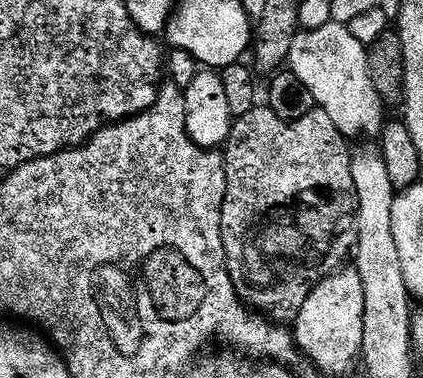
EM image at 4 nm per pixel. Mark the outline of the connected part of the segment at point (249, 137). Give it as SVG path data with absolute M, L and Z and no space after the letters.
M259 104L252 112L233 119L229 141L224 146L224 157L226 159L226 199L222 209L222 239L224 240L224 252L227 263L239 266L250 278L234 278L234 291L239 298L246 303L247 307L261 312L269 321L275 324L290 324L297 318L300 308L304 308L304 300L318 283L333 274L335 270L343 265L346 257L351 257L352 251L358 244L358 197L356 196L356 184L352 180L352 149L348 143L347 135L340 133L336 124L332 124L323 110L315 109L304 116L304 120L285 122L276 116L276 112L270 110L269 105Z

